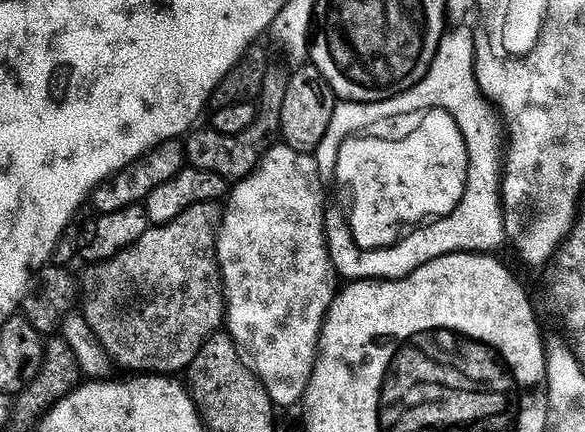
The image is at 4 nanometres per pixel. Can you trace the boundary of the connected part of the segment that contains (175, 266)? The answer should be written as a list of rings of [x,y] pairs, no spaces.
[[[204,201],[198,205],[193,205],[183,215],[179,215],[174,221],[169,221],[166,225],[153,225],[134,245],[128,245],[125,249],[116,253],[113,257],[100,263],[93,263],[88,266],[85,278],[79,281],[79,305],[85,312],[85,321],[94,337],[103,349],[113,349],[113,345],[121,345],[121,337],[133,337],[133,361],[141,361],[148,366],[153,361],[162,361],[165,365],[182,365],[188,367],[193,364],[199,351],[226,324],[226,304],[225,288],[222,285],[221,265],[217,262],[217,230],[221,228],[221,218],[223,216],[222,206],[213,201]]]

